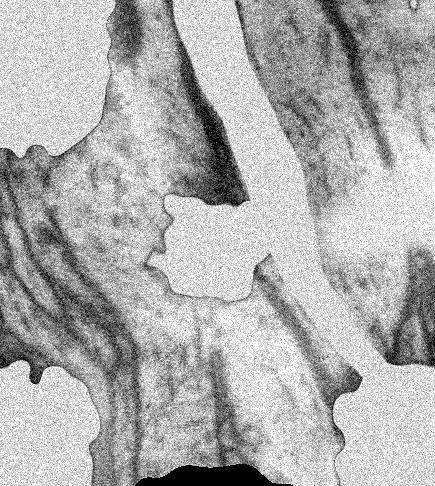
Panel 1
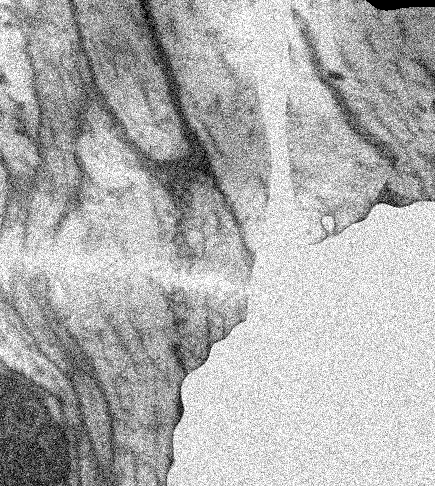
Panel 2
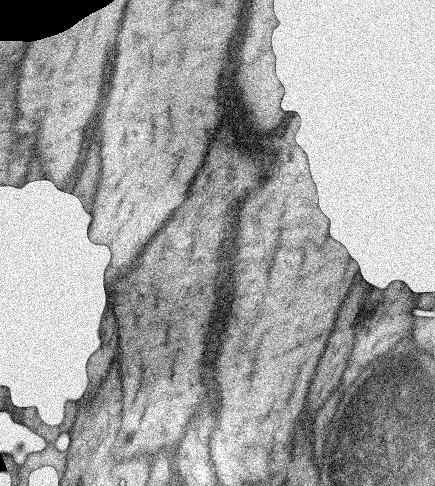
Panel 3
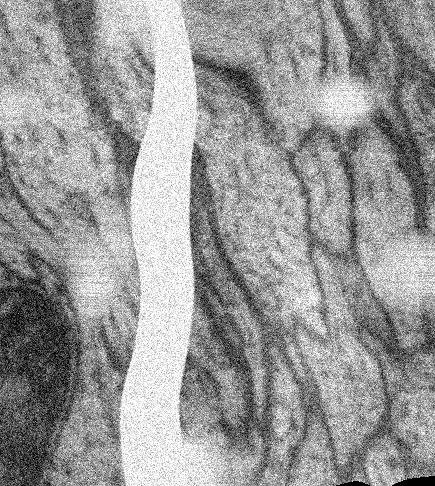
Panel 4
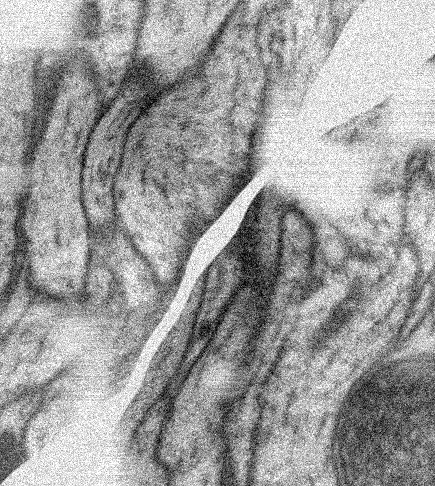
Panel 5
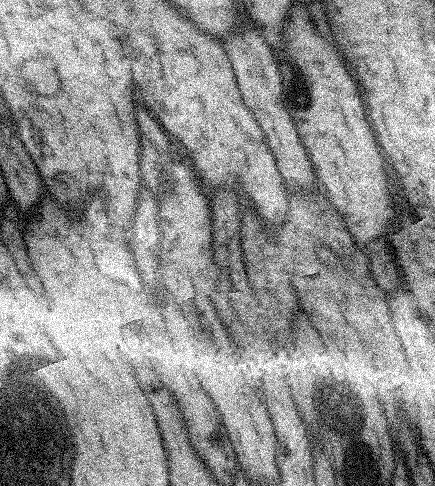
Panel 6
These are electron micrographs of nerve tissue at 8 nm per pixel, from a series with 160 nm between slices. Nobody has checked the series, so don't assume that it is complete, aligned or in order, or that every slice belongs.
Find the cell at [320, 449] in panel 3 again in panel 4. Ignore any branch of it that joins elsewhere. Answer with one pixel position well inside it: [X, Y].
[49, 279]

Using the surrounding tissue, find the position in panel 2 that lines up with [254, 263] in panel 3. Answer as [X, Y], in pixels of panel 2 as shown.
[172, 242]

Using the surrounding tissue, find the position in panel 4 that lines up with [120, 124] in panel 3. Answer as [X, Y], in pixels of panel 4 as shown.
[320, 43]

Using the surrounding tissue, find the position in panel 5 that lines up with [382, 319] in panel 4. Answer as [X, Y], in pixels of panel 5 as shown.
[56, 350]

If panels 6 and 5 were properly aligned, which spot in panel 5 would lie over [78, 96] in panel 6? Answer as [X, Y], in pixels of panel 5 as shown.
[317, 59]

